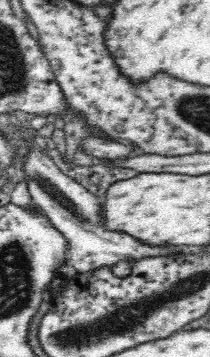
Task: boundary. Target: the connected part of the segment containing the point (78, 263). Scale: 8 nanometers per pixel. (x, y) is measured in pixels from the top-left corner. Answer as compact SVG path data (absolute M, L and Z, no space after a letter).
M31 149L31 153L25 157L23 173L29 179L29 191L33 195L33 203L67 237L69 243L67 259L77 275L91 275L99 269L113 267L117 261L135 263L141 259L163 259L169 255L171 259L177 259L179 255L191 255L191 253L181 253L181 249L175 249L171 245L149 245L133 235L127 235L125 231L109 229L105 221L103 199L87 191L83 185L79 185L65 173L61 173L49 157L39 153L39 149Z

